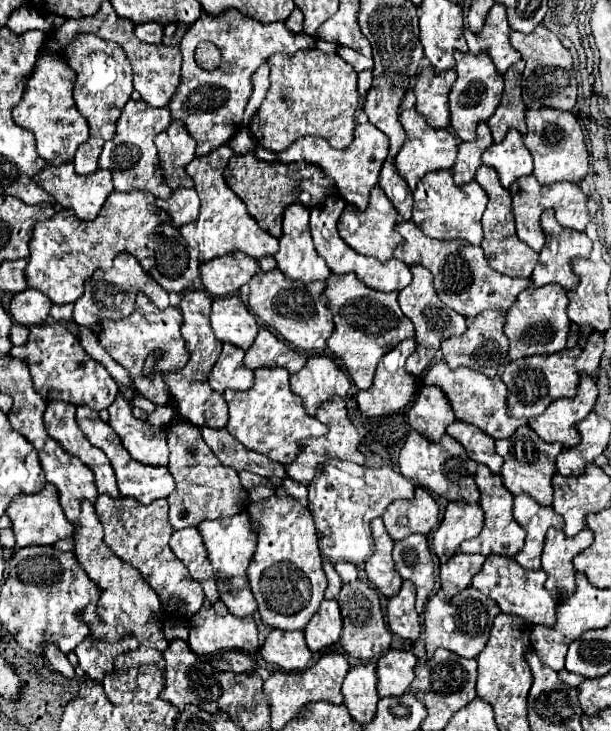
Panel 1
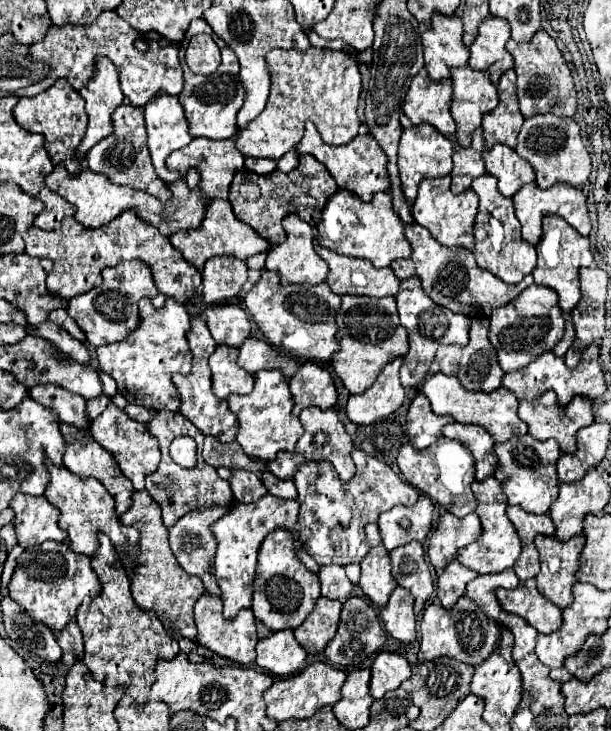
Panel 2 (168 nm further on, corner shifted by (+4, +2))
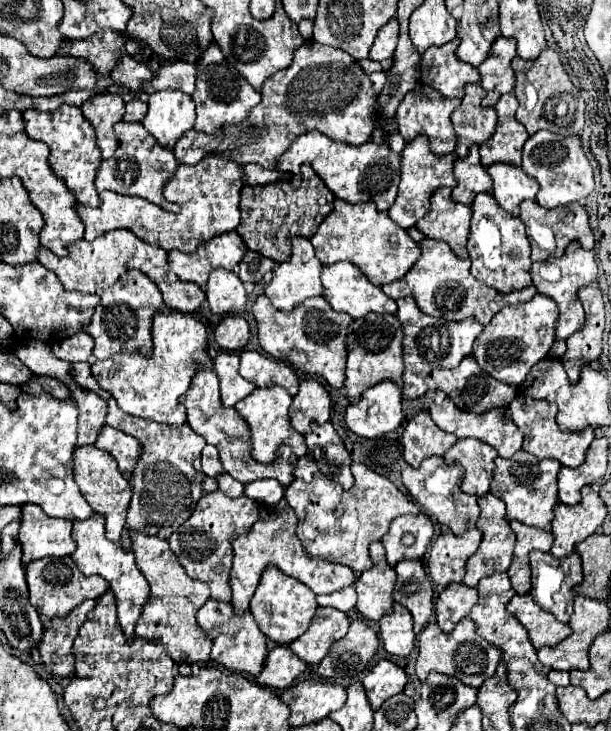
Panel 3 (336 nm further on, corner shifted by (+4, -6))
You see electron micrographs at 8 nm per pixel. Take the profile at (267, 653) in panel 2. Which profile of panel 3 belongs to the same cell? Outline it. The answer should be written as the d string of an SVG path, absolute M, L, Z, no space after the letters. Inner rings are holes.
M277 645L269 651L267 663L263 667L263 673L259 673L257 677L257 683L261 687L287 689L305 669L305 661L301 661L287 645Z

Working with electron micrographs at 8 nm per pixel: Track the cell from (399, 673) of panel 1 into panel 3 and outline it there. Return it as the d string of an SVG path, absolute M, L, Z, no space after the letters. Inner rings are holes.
M379 661L363 679L363 687L371 703L371 709L377 711L385 699L401 693L405 689L405 683L407 675L401 667L397 667L391 661Z

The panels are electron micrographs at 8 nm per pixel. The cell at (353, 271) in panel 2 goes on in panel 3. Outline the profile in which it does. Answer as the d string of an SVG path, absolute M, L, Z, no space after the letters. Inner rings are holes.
M335 263L323 267L323 297L335 311L343 311L353 319L365 317L367 313L393 313L397 303L383 295L381 287L367 283L363 273L353 263Z

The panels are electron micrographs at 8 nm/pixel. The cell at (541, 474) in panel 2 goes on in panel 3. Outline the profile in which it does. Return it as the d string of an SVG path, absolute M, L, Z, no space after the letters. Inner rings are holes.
M517 451L511 459L495 459L493 481L489 493L503 499L507 505L507 521L521 521L525 525L535 525L547 529L553 519L553 507L557 503L557 473L561 465L555 459L535 459L527 451Z

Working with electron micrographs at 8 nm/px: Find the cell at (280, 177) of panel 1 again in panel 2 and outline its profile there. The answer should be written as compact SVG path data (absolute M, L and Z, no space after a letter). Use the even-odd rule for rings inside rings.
M301 155L299 165L293 169L293 173L281 173L277 169L267 175L257 175L249 169L237 171L229 189L229 201L237 219L251 225L259 235L267 237L271 245L277 245L285 241L285 231L281 227L285 215L297 213L303 221L315 227L321 221L323 207L327 205L329 197L337 193L337 189L339 187L331 173L315 157Z

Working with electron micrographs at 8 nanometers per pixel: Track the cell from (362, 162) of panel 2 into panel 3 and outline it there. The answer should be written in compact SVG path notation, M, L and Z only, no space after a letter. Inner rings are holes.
M309 131L299 135L295 143L277 159L275 169L279 173L295 173L303 163L309 163L313 171L333 191L333 195L347 203L375 201L379 205L379 211L387 211L397 197L397 185L401 179L401 155L393 153L385 145L363 143L353 147L327 139L319 131Z

